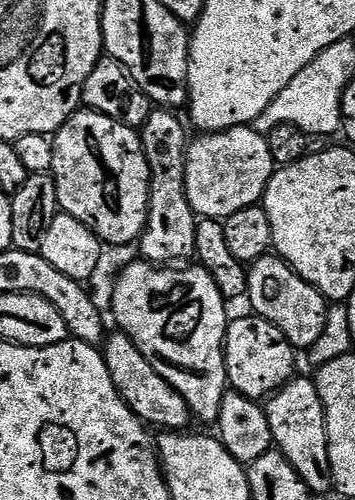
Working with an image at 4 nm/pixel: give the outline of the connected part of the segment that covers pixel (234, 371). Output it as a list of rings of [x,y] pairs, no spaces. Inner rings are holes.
[[[248,315],[230,322],[227,327],[227,342],[223,344],[225,367],[227,368],[227,384],[232,390],[249,399],[262,402],[272,397],[276,391],[296,376],[294,345],[273,327],[264,317]]]

